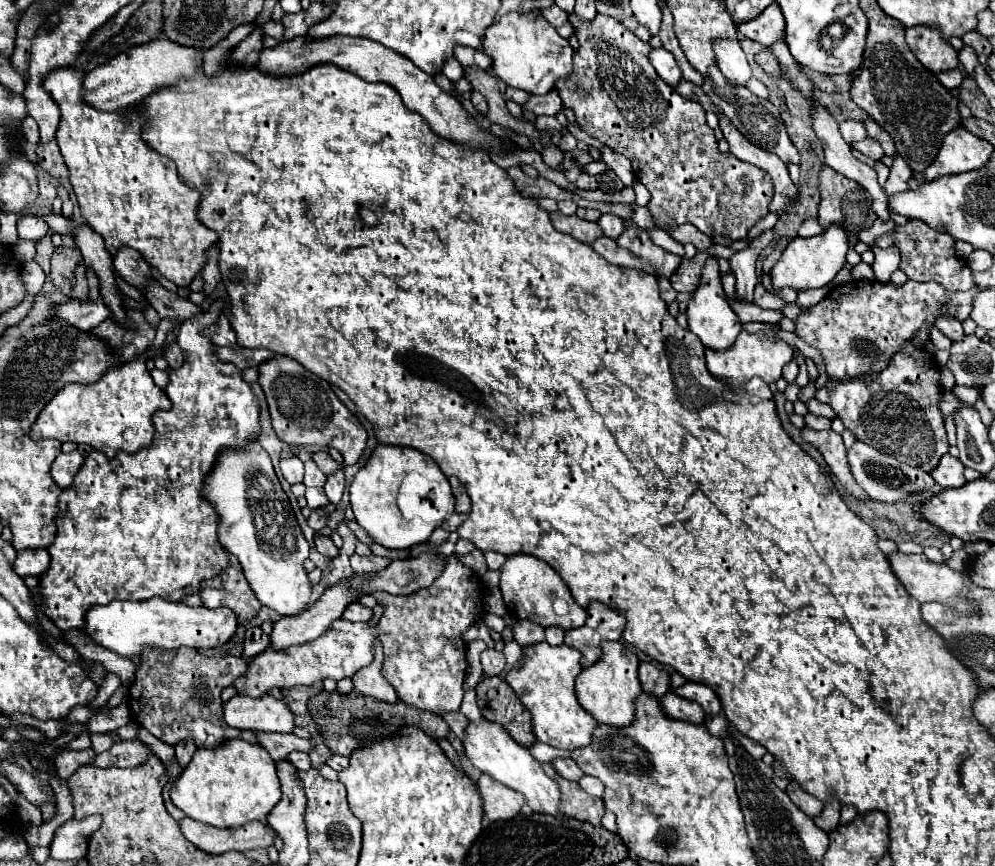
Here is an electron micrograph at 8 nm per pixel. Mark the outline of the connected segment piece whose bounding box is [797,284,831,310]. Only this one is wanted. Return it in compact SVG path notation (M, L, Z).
M831 284L829 286L823 286L823 288L817 288L817 290L801 290L799 296L797 296L797 304L805 310L805 308L811 308L815 306L817 302L821 302L831 290Z

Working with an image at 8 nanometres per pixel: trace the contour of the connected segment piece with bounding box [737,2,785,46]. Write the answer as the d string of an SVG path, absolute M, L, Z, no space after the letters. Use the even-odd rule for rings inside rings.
M773 2L763 10L759 18L753 18L745 24L739 24L739 34L763 44L763 46L773 46L779 42L785 34L785 20L779 10L779 6Z

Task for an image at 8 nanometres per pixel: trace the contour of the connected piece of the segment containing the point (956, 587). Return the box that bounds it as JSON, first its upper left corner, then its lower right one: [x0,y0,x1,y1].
[887,552,977,614]

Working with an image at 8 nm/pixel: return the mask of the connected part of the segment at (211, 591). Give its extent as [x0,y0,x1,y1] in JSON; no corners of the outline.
[199,558,261,622]

